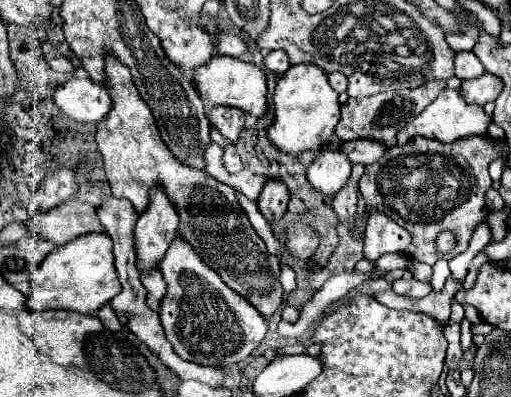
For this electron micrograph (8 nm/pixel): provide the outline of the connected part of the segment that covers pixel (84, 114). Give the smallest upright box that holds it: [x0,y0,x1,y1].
[55,77,113,123]

